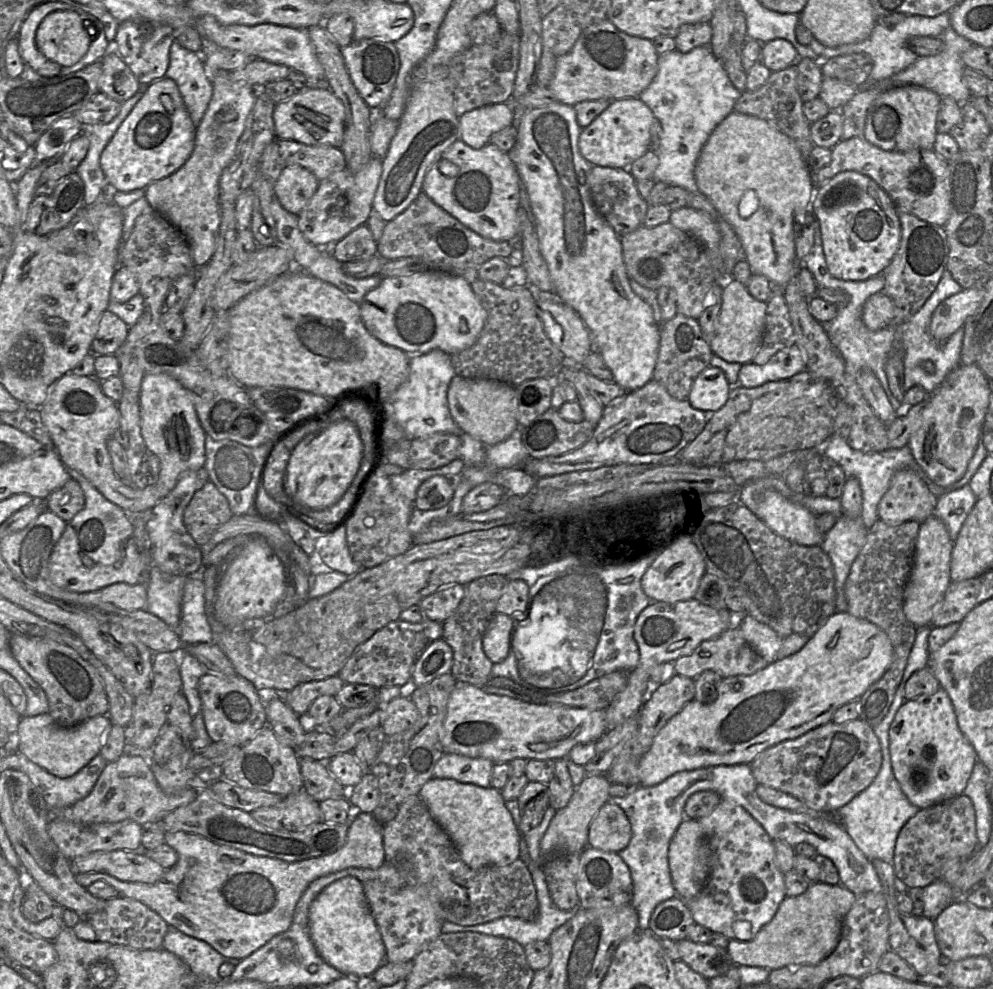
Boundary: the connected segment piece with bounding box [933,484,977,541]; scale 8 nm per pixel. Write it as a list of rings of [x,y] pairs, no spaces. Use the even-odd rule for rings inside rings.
[[[968,484],[958,490],[948,490],[937,498],[933,515],[945,524],[952,541],[956,540],[976,500],[977,497]]]

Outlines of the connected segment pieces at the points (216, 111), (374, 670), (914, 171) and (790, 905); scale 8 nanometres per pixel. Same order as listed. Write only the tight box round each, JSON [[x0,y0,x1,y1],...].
[[145,73,258,268],[338,619,443,690],[812,137,950,227],[726,882,855,971]]

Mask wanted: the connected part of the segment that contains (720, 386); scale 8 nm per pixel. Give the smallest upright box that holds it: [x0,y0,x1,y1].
[687,366,731,421]

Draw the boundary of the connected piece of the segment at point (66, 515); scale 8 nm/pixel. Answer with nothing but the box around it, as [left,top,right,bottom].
[45,478,85,522]

